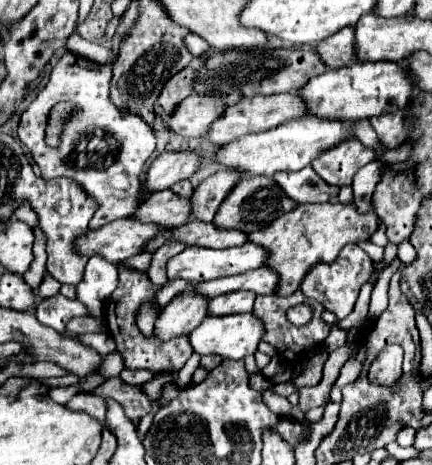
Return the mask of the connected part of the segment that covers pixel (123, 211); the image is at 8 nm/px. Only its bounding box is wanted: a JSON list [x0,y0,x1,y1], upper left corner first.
[18,52,156,230]

